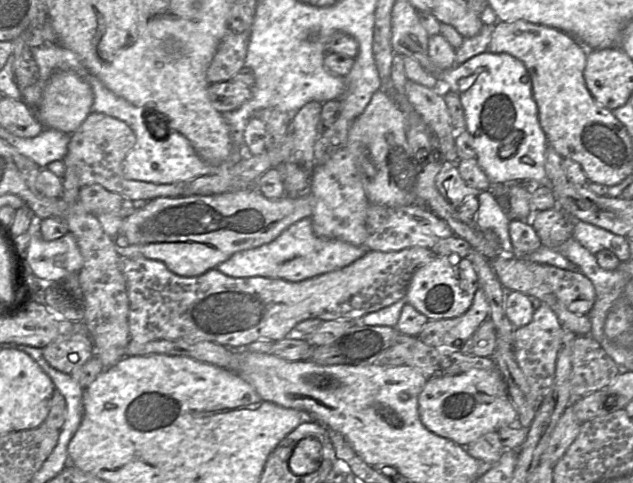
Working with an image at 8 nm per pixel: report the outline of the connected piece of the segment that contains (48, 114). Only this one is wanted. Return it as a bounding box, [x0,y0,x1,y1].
[34,71,94,134]

